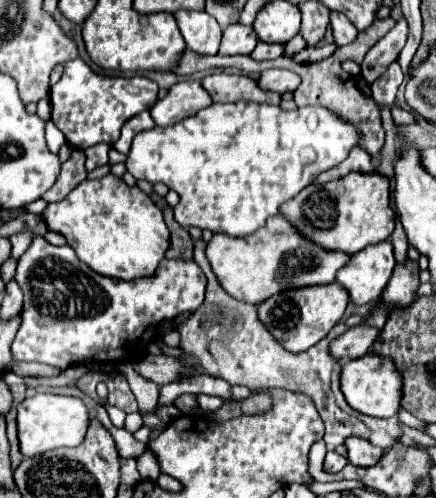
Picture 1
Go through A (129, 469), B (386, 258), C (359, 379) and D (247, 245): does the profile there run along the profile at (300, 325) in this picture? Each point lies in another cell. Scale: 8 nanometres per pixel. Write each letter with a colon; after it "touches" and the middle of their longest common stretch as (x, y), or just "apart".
A: apart
B: touches (346, 290)
C: apart
D: touches (296, 288)

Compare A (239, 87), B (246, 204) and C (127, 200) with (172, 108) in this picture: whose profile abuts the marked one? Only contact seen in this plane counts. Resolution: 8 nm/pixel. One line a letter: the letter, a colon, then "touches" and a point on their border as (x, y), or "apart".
A: touches (206, 90)
B: touches (185, 117)
C: apart

